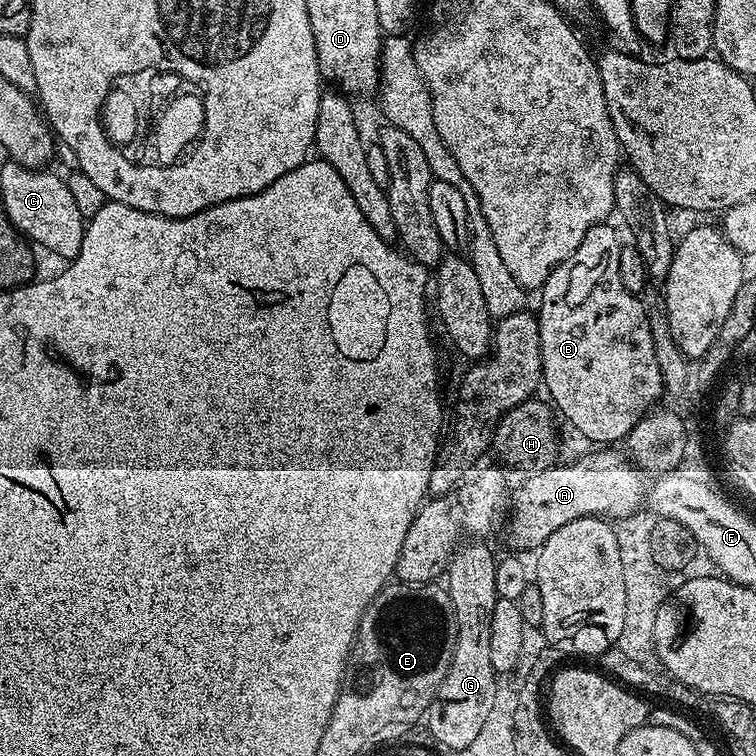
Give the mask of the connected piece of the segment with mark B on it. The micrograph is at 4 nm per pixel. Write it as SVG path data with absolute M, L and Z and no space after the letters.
M595 224L586 230L586 238L582 238L578 250L552 271L538 292L543 387L548 387L555 411L596 446L612 446L617 443L615 440L623 441L635 424L653 410L660 392L665 391L658 358L654 358L654 338L650 334L645 301L622 286L622 274L618 274L622 241L610 225Z

